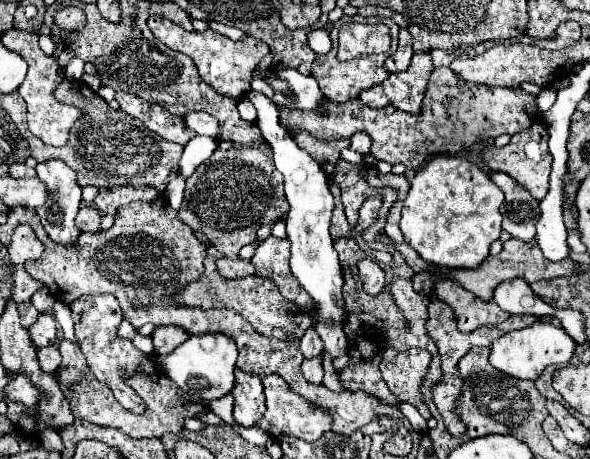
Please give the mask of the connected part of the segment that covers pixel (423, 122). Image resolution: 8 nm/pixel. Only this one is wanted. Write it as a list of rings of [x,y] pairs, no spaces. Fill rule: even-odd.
[[[435,68],[427,82],[421,114],[405,114],[395,106],[369,108],[359,98],[345,104],[329,102],[329,114],[309,114],[289,108],[279,108],[281,126],[285,130],[309,130],[317,140],[343,140],[355,132],[369,132],[373,138],[371,154],[389,164],[405,164],[405,168],[421,168],[427,158],[435,154],[455,154],[477,142],[493,140],[499,134],[517,134],[541,120],[535,104],[535,96],[521,88],[491,88],[481,84],[469,84],[461,80],[451,68]],[[433,102],[439,102],[445,112],[437,116]]]

